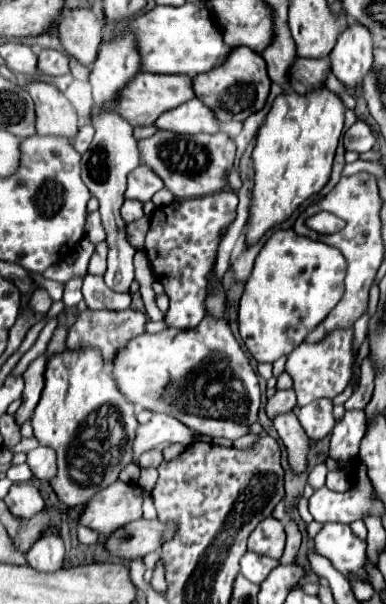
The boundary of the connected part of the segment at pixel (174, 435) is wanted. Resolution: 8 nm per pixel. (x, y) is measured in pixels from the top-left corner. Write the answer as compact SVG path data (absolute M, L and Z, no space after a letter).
M155 413L147 425L139 425L137 429L137 437L133 441L133 463L137 463L145 451L151 451L161 443L189 445L191 431L179 419Z

